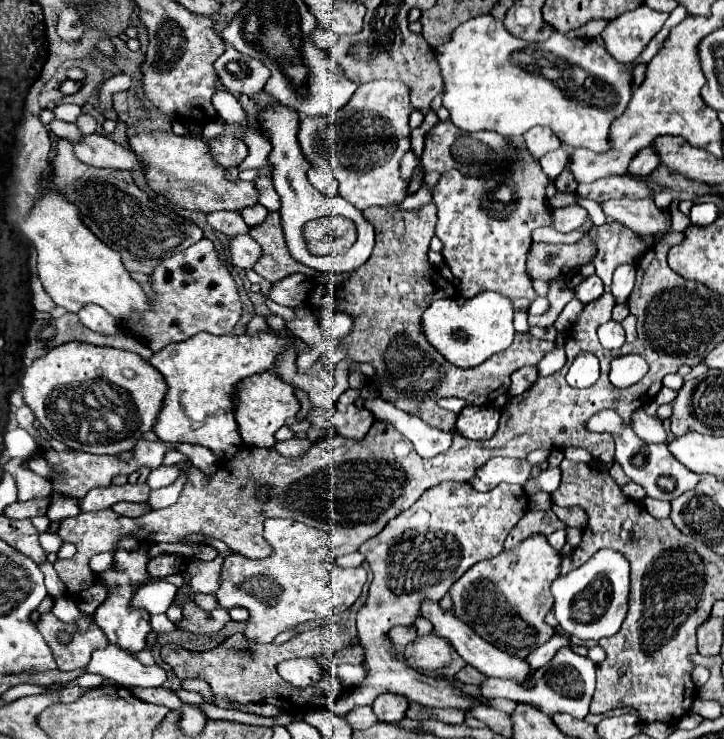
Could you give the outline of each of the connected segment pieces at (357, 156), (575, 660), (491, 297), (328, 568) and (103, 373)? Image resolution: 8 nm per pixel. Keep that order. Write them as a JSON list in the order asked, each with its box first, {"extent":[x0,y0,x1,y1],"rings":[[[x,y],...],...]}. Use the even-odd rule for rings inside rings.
[{"extent":[297,80,413,210],"rings":[[[373,80],[359,86],[337,118],[301,118],[297,140],[311,166],[315,166],[315,162],[323,162],[319,168],[327,168],[329,164],[333,176],[341,184],[341,196],[359,210],[395,204],[407,196],[407,182],[399,176],[399,160],[411,148],[411,112],[413,106],[409,90],[403,82]]]},{"extent":[479,648,595,720],"rings":[[[563,648],[555,654],[555,658],[547,666],[535,670],[533,688],[527,688],[523,684],[517,684],[513,680],[505,680],[505,678],[487,678],[479,686],[479,690],[485,698],[509,698],[515,702],[539,706],[539,710],[549,716],[553,716],[557,712],[565,712],[565,714],[571,714],[571,716],[583,720],[589,714],[589,702],[593,696],[593,688],[579,686],[579,678],[595,678],[595,664],[587,656],[577,656],[569,648]]]},{"extent":[421,290,515,368],"rings":[[[487,290],[483,294],[477,294],[475,298],[455,296],[455,298],[435,300],[423,312],[421,330],[427,342],[431,342],[431,346],[439,350],[439,354],[447,362],[459,368],[475,368],[493,354],[509,348],[515,336],[513,316],[515,316],[513,302],[509,298],[503,298],[501,294]]]},{"extent":[215,518,367,642],"rings":[[[269,518],[264,522],[264,537],[273,546],[273,554],[263,560],[251,560],[241,554],[231,554],[225,558],[221,574],[219,574],[219,588],[215,598],[219,606],[233,608],[245,606],[249,610],[249,624],[245,634],[255,642],[273,642],[277,634],[283,630],[295,628],[297,624],[309,620],[323,620],[345,612],[361,594],[361,588],[367,580],[367,572],[359,568],[339,568],[333,564],[333,556],[329,552],[329,536],[323,530],[317,530],[301,522],[289,518]]]},{"extent":[21,342,165,454],"rings":[[[83,342],[61,344],[51,352],[47,352],[43,358],[37,358],[27,368],[21,384],[23,384],[23,398],[27,406],[35,412],[37,420],[41,422],[41,428],[45,428],[53,438],[61,440],[67,448],[85,450],[89,454],[119,454],[131,450],[145,432],[153,430],[155,416],[159,414],[165,396],[163,376],[139,354]],[[125,370],[133,370],[135,378],[127,378]],[[87,392],[95,394],[99,402],[105,404],[107,410],[113,410],[115,414],[127,414],[125,420],[133,422],[135,430],[129,432],[129,436],[123,440],[99,442],[97,436],[99,432],[105,432],[107,426],[81,426],[81,424],[71,426],[73,416],[71,408],[75,404],[85,408],[83,394]]]}]

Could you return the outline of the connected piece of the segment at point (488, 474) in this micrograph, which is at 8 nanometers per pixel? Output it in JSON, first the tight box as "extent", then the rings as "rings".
{"extent":[471,458,531,492],"rings":[[[491,458],[485,466],[481,466],[471,480],[471,486],[479,492],[487,492],[501,482],[507,484],[525,484],[531,474],[531,464],[527,460],[511,460],[511,458]]]}

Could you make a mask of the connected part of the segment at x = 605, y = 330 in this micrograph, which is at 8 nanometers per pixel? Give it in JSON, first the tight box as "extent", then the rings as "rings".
{"extent":[599,322,625,350],"rings":[[[605,322],[599,326],[599,340],[607,350],[617,350],[625,344],[625,330],[619,322]]]}

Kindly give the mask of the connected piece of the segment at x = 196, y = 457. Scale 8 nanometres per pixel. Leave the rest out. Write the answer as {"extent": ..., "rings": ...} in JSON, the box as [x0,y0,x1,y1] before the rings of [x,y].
{"extent":[175,444,219,476],"rings":[[[177,444],[177,446],[175,446],[175,450],[183,452],[183,454],[191,460],[191,464],[193,464],[195,468],[199,468],[201,472],[205,472],[205,476],[215,474],[215,470],[217,470],[217,466],[219,466],[219,462],[217,462],[215,454],[211,454],[211,450],[207,450],[207,448],[203,448],[203,446]]]}

